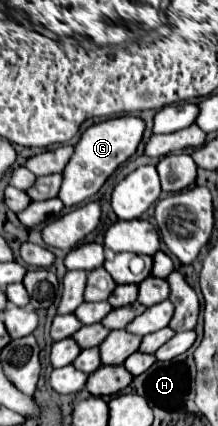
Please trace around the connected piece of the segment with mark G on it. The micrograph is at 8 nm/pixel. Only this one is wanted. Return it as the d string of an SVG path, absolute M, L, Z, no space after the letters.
M121 116L121 118L109 118L103 122L97 122L81 134L77 144L73 146L73 154L67 166L63 168L63 182L57 194L57 198L65 204L65 208L71 208L91 198L103 186L107 176L113 174L113 170L121 166L137 150L141 136L143 136L143 128L145 124L141 118Z

